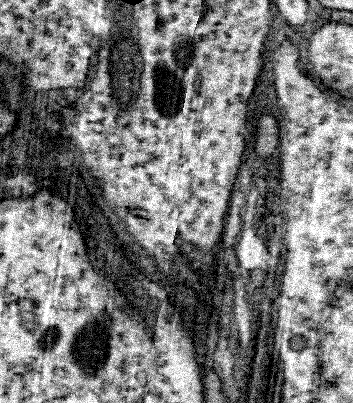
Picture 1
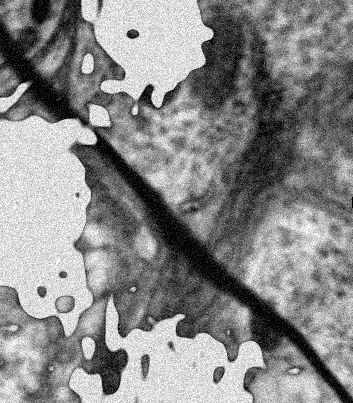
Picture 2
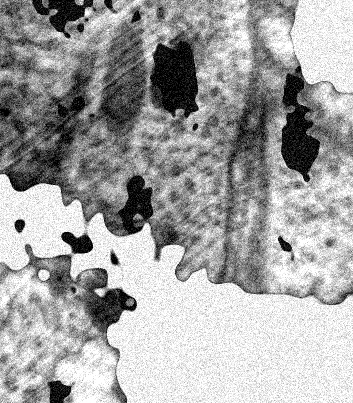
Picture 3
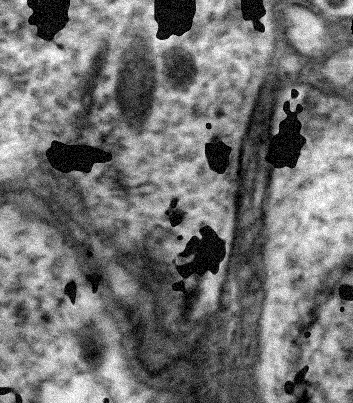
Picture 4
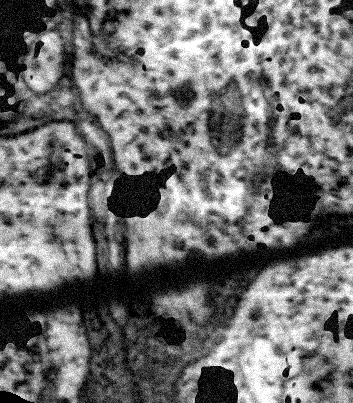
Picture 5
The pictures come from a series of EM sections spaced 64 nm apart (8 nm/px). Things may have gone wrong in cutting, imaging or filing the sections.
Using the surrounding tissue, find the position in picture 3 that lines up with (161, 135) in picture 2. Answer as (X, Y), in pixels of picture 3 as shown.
(167, 140)

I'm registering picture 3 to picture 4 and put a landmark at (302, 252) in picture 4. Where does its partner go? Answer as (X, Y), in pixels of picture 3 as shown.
(291, 287)

